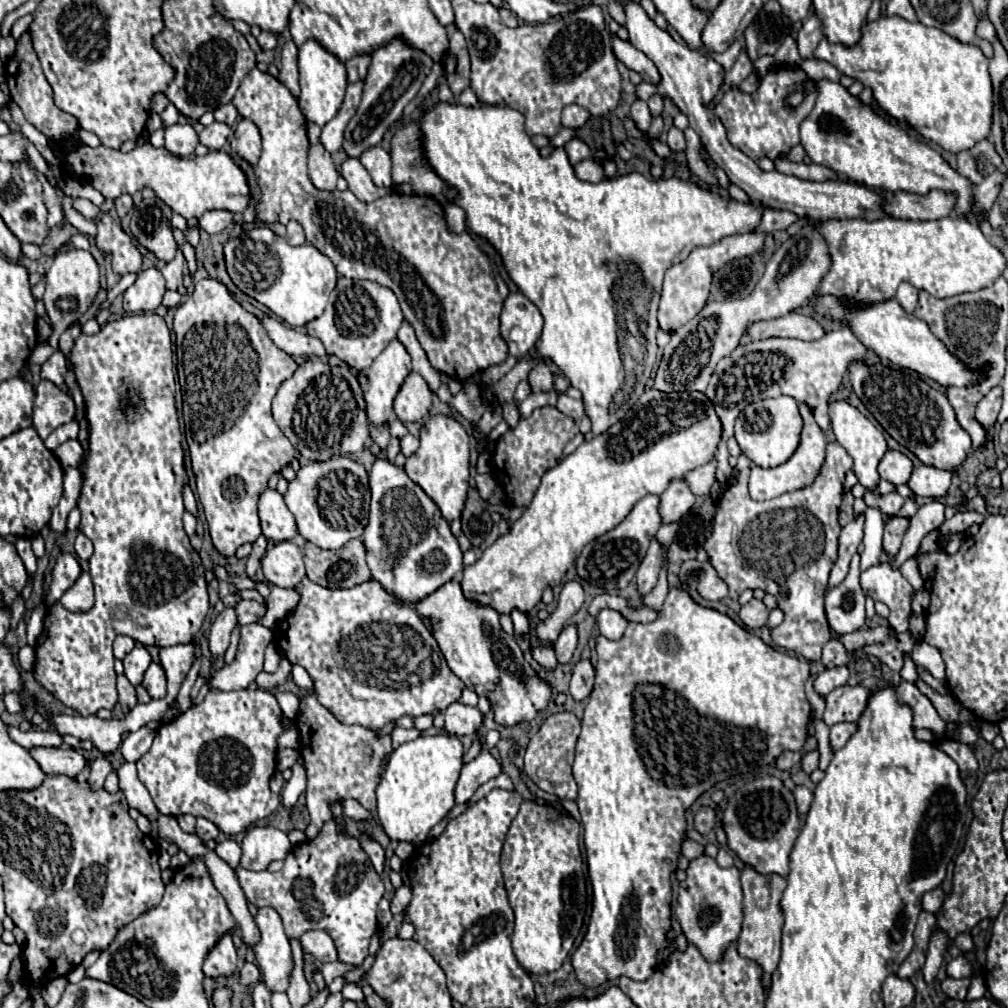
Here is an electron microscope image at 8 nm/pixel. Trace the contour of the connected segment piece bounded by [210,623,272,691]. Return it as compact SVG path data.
M258 623L241 626L240 647L236 659L228 667L222 667L222 673L218 673L218 677L212 677L210 687L220 687L220 691L248 689L248 685L262 671L264 651L270 641L272 641L270 629Z

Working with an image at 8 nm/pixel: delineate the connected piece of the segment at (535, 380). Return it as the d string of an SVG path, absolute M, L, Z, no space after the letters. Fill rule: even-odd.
M538 363L538 365L530 371L528 381L530 381L532 393L538 393L538 391L550 391L550 389L554 387L554 375L552 375L552 371L548 369L546 363Z

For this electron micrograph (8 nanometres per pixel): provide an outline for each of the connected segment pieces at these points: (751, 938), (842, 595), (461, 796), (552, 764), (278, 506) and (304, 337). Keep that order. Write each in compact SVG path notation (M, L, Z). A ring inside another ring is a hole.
M744 865L744 869L740 871L740 879L744 889L744 923L742 923L742 933L738 937L738 953L762 965L764 969L762 983L768 989L768 975L772 975L780 959L780 941L782 941L782 925L784 925L780 899L786 887L786 879L776 873L760 875L750 865Z
M854 555L846 579L838 587L832 587L828 591L828 595L826 595L826 617L828 617L828 623L830 623L832 631L838 633L838 635L846 635L846 633L858 631L866 621L864 593L862 593L862 587L858 583L858 577L860 577L860 555Z
M498 731L486 733L482 751L472 761L462 765L462 773L456 785L456 803L466 803L482 783L502 773L500 763L490 755L490 749L498 743L498 739L500 739Z
M556 713L550 715L540 731L530 739L524 755L524 773L546 793L556 795L558 799L576 799L578 787L572 777L574 763L574 747L580 735L580 721L572 713Z
M266 489L260 495L258 511L260 511L262 533L266 535L266 539L288 541L298 533L296 521L276 489Z
M264 317L260 319L264 329L268 331L270 339L280 347L284 349L286 353L290 353L292 357L300 357L300 355L318 355L318 357L326 357L326 349L322 345L322 341L318 337L312 337L308 333L300 333L300 331L294 331L292 327L272 319L272 317Z

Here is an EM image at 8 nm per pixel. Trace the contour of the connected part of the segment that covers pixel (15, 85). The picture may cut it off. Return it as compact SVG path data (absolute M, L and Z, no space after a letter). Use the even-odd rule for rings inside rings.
M28 31L22 33L22 37L16 41L16 51L6 63L6 83L10 87L10 97L20 105L26 121L32 123L50 141L54 141L54 145L60 149L64 175L74 179L86 179L106 199L116 199L122 193L134 195L134 191L150 187L160 201L164 201L174 213L180 213L184 219L198 219L204 211L210 209L226 209L234 213L244 211L248 207L250 189L246 183L246 175L224 151L212 151L204 157L180 157L172 155L164 147L156 149L150 143L134 147L128 153L108 149L104 145L96 149L84 145L78 137L78 119L54 105L52 87L42 73Z

